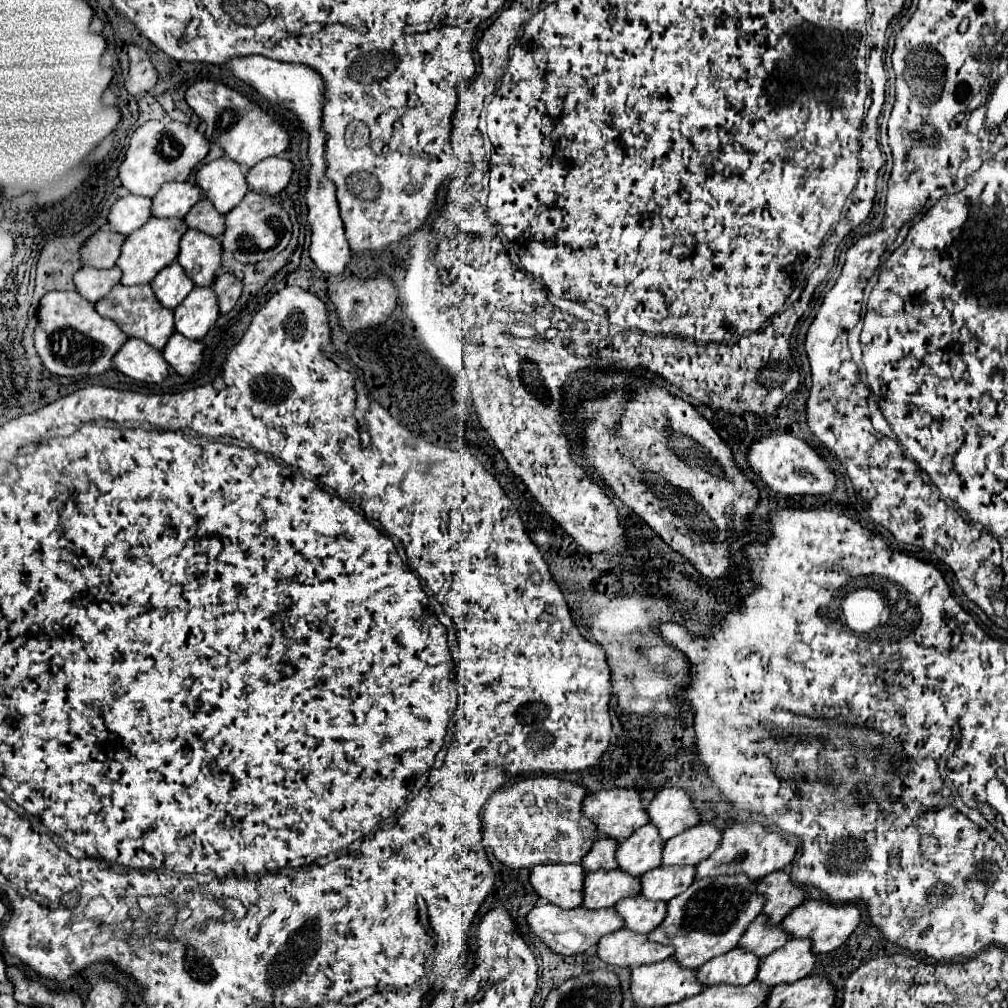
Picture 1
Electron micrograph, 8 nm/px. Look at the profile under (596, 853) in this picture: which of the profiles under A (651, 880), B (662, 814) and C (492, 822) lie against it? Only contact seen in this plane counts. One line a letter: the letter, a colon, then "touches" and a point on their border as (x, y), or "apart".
A: apart
B: apart
C: touches (589, 850)

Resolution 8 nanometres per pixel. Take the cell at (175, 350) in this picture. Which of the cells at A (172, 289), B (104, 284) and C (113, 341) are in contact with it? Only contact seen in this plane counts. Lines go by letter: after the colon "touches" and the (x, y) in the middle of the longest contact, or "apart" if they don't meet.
A: apart
B: apart
C: apart

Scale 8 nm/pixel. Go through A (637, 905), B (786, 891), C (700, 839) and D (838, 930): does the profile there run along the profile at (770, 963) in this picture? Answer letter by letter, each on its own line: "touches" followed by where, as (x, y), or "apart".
A: apart
B: apart
C: apart
D: touches (807, 941)

